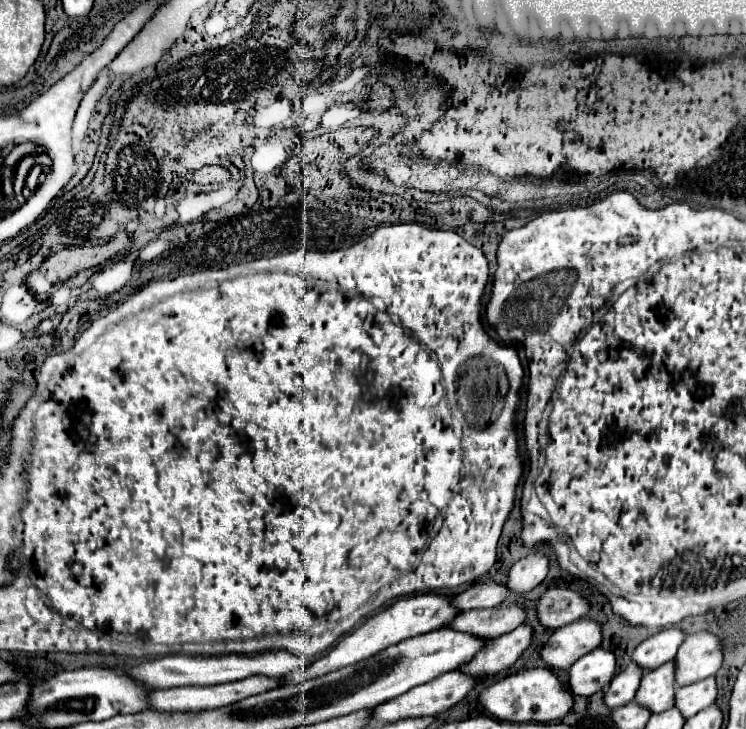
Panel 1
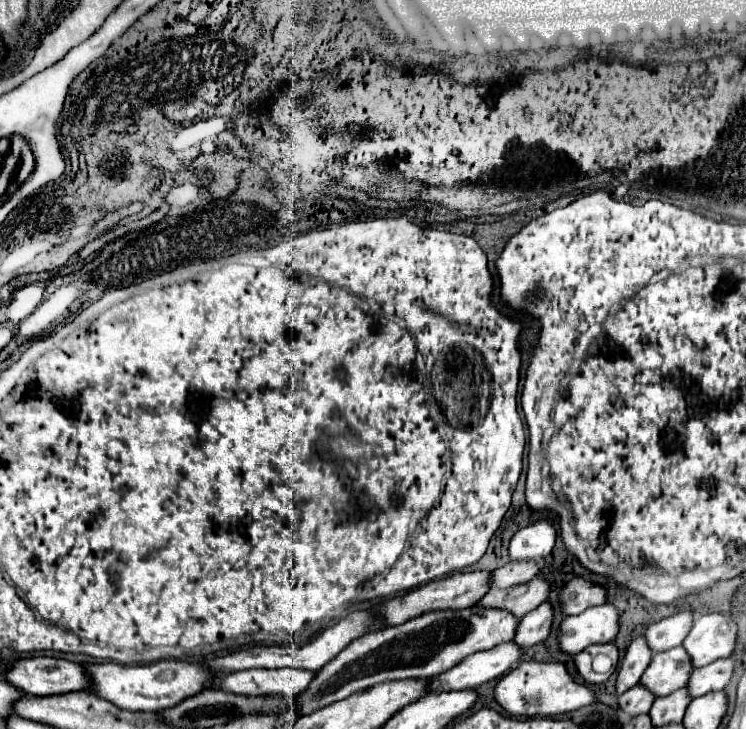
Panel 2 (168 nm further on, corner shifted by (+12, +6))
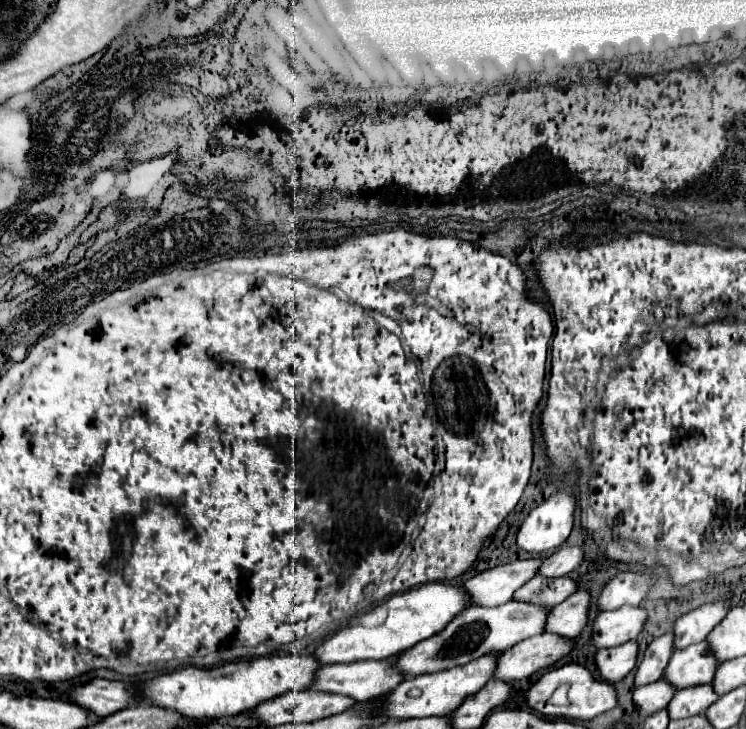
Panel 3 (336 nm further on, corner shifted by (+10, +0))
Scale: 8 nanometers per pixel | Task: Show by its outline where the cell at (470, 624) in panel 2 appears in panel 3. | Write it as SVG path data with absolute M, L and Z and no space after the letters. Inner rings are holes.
M506 602L502 606L484 608L484 606L472 606L462 612L458 612L442 632L414 644L412 648L392 656L392 668L398 670L404 678L414 678L420 674L450 670L454 666L464 666L472 660L478 660L484 654L490 652L504 652L506 648L512 648L514 644L542 634L542 628L546 624L548 610L532 604L522 602Z

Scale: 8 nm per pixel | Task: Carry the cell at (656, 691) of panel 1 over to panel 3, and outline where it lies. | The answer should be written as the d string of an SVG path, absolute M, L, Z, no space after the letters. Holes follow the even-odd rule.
M702 642L682 652L674 652L664 670L664 680L676 690L710 684L714 668L716 660L710 660L710 652L706 652L706 642Z

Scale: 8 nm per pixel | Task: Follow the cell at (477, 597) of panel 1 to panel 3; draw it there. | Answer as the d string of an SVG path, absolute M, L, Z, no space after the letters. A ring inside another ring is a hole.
M562 546L558 552L546 556L538 568L538 576L546 578L556 578L556 576L566 576L574 568L578 568L584 560L584 550L578 546Z

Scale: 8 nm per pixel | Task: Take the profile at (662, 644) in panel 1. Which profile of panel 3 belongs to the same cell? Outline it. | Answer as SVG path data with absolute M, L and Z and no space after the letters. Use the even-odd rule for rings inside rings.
M712 602L704 604L684 616L680 616L674 622L674 650L688 648L690 644L706 640L714 624L718 624L726 612L728 612L728 602Z

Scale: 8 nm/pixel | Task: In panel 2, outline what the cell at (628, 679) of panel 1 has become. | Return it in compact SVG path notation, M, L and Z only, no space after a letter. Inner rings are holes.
M636 638L624 656L624 662L620 666L620 674L616 680L616 692L624 694L628 688L636 686L640 682L640 676L644 674L644 670L648 668L652 660L652 650L648 650L648 642L644 642L644 638Z

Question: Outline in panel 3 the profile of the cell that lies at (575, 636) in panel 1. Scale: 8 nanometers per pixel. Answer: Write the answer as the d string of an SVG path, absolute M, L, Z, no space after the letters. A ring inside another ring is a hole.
M622 606L612 612L600 612L594 620L592 644L600 648L614 648L634 640L646 622L646 612L634 606Z

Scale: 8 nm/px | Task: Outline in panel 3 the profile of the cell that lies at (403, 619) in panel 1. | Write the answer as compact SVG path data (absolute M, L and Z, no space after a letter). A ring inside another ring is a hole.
M516 560L504 566L496 566L474 578L466 580L462 592L470 596L472 606L498 606L512 600L516 588L530 580L538 570L540 560Z

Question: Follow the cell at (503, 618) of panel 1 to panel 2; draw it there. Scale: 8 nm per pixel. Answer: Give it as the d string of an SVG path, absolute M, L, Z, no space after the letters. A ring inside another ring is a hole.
M536 576L534 580L526 584L516 584L506 590L496 590L492 588L480 602L478 606L486 608L504 608L510 610L514 616L522 618L536 606L540 606L550 594L550 582L542 576Z

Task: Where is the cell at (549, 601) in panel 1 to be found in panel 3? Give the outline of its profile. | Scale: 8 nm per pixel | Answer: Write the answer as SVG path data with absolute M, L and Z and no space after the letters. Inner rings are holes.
M634 572L616 574L610 582L604 584L598 596L598 608L616 610L624 604L638 606L644 600L650 584L652 584L652 576L648 574L634 574Z

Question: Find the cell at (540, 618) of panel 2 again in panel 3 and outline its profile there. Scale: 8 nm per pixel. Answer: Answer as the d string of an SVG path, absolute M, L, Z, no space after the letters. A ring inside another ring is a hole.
M576 592L566 598L562 604L550 608L544 632L558 634L562 638L576 638L586 624L590 598L586 592Z

